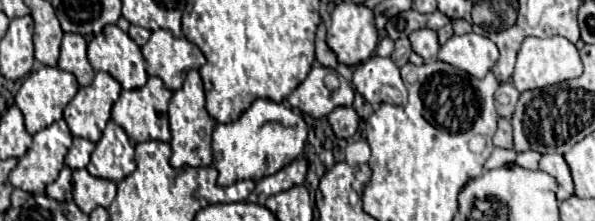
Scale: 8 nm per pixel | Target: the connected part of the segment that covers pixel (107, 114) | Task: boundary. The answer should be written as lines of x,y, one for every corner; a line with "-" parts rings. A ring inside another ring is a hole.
103,71
95,75
91,85
79,87
77,95
63,111
63,119
67,121
71,133
97,143
111,119
111,107
119,99
119,93
119,81

